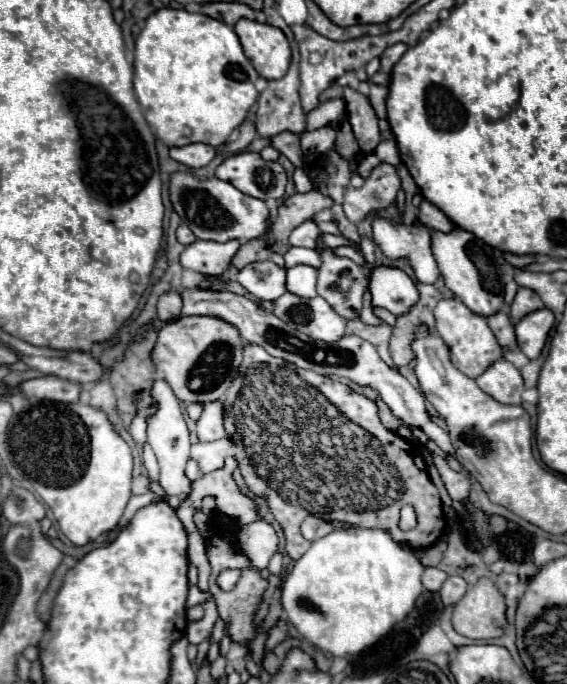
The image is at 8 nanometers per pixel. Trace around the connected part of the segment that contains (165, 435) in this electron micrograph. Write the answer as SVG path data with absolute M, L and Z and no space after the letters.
M164 378L154 380L152 394L158 402L158 412L148 420L148 444L152 446L158 464L160 464L160 486L168 496L184 498L190 492L190 480L184 476L184 466L190 460L190 440L188 440L188 428L184 422L184 416L178 406L178 398L174 398L174 392L170 390L168 382Z

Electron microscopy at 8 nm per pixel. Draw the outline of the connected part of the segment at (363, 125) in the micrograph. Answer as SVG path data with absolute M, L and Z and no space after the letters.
M344 88L344 102L346 102L346 114L348 122L354 130L354 136L362 150L372 152L380 142L380 130L378 130L378 118L376 112L368 100L368 96L360 94L358 90Z

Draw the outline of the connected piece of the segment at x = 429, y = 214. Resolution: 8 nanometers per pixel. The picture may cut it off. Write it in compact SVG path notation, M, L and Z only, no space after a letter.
M424 200L420 204L420 212L422 212L422 222L428 228L434 228L434 230L440 230L440 232L450 232L452 230L452 222L448 220L448 216L440 208L436 208L434 204Z

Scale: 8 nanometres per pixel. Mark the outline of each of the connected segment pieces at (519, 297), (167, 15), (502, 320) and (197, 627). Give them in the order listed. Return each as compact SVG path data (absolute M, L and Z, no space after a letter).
M518 288L516 296L514 296L514 302L510 306L510 316L514 320L520 320L522 316L526 316L526 314L530 314L530 312L542 308L542 306L544 304L538 298L538 294L534 294L530 288Z
M162 8L146 20L144 30L136 38L134 92L144 110L146 122L166 146L186 146L194 142L210 146L224 144L230 132L246 120L248 110L256 104L258 98L258 90L254 88L256 80L258 72L244 56L234 28L210 16Z
M500 310L498 314L492 314L490 318L486 318L488 326L492 328L492 332L496 334L496 338L500 340L500 344L504 348L514 348L516 346L516 338L514 338L514 326L510 322L510 318Z
M196 586L190 588L188 592L188 600L194 600L196 604L200 604L204 608L204 616L196 622L190 622L186 628L186 638L190 644L200 644L202 640L206 640L212 634L212 628L218 620L218 610L214 604L214 598L210 594L200 592Z

